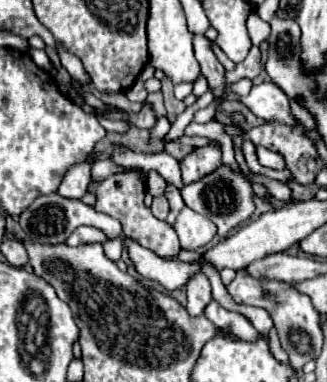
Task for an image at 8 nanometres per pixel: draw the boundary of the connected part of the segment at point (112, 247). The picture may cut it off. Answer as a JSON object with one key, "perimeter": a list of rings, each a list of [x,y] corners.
{"perimeter":[[[112,239],[112,241],[108,241],[106,245],[104,245],[104,253],[106,253],[106,257],[108,259],[112,259],[112,261],[118,261],[120,259],[120,253],[122,253],[122,241],[120,239]]]}

